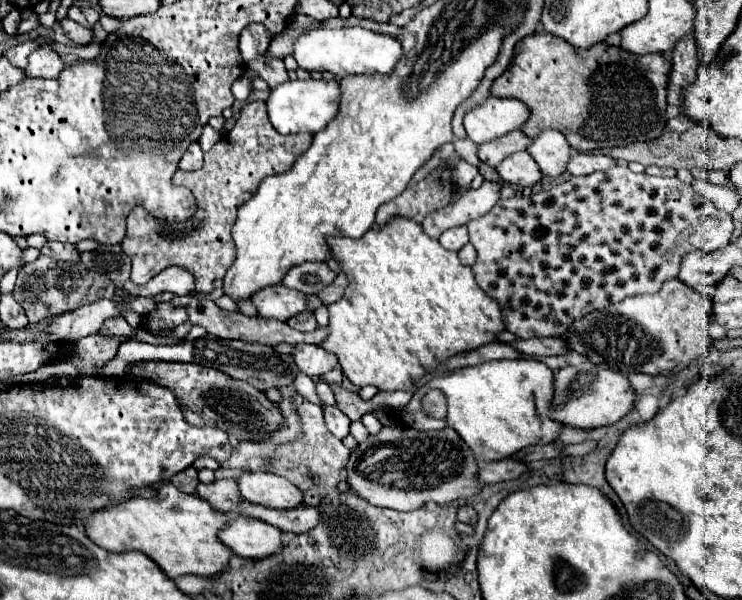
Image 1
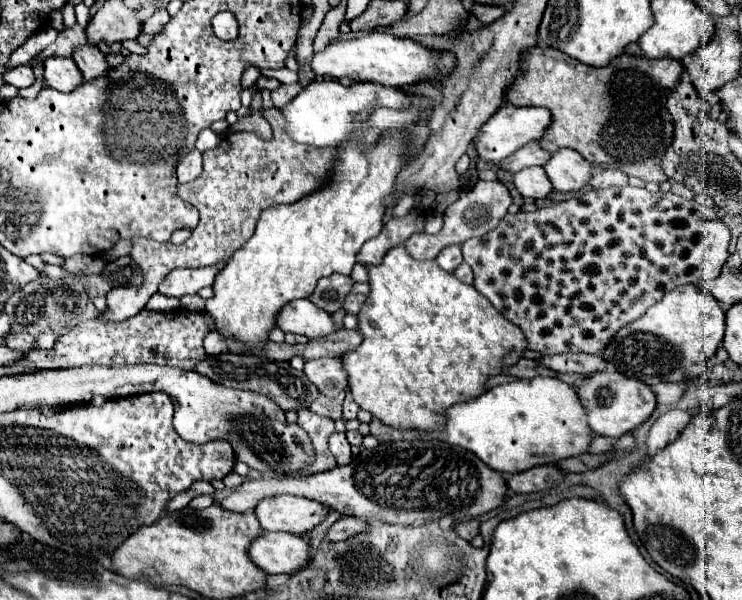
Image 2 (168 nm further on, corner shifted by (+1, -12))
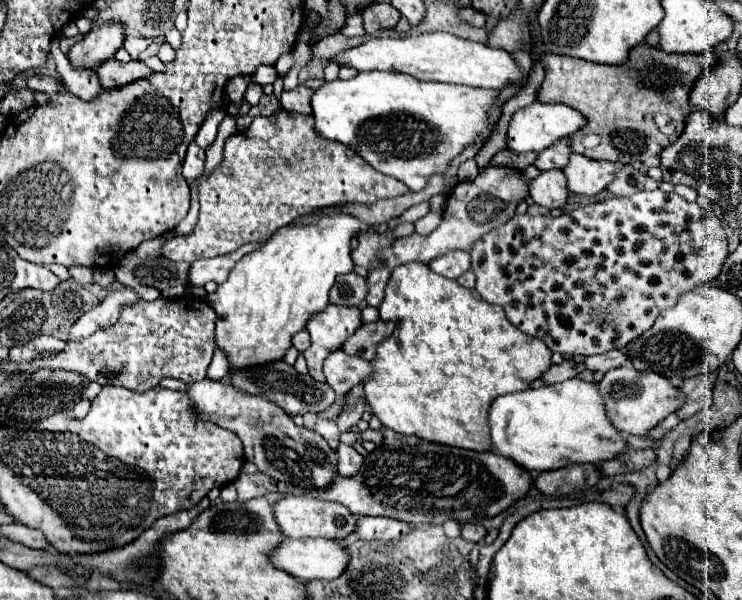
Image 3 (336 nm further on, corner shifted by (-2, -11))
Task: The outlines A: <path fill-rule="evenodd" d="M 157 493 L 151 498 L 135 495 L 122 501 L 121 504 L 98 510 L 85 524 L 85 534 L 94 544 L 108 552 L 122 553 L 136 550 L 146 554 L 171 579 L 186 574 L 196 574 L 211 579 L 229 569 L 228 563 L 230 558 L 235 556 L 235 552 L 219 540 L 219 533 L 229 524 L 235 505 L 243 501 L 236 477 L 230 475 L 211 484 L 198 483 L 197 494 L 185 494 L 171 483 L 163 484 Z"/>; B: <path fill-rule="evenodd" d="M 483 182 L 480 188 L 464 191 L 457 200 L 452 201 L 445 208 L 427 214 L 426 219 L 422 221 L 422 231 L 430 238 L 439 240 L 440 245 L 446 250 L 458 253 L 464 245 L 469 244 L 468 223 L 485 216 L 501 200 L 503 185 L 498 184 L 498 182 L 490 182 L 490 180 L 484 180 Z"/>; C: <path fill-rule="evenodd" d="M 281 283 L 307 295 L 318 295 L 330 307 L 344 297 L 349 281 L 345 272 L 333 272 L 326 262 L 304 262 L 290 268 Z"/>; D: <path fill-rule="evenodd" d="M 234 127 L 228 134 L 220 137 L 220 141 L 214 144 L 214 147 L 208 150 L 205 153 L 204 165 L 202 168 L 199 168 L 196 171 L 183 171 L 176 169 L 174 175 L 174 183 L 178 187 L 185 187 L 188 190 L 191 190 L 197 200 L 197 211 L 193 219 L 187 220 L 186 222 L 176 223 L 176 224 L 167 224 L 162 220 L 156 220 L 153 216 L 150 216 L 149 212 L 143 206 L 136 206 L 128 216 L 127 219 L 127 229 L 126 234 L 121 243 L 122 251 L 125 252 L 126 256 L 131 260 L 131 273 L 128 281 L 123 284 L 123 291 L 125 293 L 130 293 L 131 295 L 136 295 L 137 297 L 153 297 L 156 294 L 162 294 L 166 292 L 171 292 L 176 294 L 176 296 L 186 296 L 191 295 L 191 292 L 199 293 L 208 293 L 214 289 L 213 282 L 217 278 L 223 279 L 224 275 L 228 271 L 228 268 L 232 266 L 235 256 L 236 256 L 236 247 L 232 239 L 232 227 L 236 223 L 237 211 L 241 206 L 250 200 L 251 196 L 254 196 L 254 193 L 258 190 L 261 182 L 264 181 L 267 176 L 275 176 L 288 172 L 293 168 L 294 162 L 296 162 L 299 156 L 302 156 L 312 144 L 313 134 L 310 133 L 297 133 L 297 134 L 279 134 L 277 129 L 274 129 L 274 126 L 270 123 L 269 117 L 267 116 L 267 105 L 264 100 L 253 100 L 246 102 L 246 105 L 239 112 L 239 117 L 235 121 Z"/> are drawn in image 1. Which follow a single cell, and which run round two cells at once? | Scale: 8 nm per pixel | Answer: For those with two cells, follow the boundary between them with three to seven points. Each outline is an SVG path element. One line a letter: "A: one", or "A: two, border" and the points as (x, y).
A: two, border (196, 495), (205, 499), (218, 510), (231, 513)
B: two, border (466, 226), (449, 227), (437, 239)
C: two, border (337, 273), (334, 279), (316, 294)
D: two, border (128, 279), (141, 284), (165, 267), (177, 265), (185, 267), (193, 275), (195, 290)

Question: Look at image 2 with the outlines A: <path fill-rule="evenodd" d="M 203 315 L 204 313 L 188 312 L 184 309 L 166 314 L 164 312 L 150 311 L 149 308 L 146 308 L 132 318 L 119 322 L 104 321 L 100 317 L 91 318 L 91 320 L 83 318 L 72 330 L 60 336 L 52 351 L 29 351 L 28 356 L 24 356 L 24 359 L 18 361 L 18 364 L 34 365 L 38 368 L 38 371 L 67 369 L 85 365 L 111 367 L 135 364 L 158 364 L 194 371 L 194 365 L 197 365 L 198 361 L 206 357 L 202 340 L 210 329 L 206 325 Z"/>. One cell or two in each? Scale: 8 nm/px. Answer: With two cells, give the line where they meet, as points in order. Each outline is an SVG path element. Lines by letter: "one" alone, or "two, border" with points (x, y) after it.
A: one

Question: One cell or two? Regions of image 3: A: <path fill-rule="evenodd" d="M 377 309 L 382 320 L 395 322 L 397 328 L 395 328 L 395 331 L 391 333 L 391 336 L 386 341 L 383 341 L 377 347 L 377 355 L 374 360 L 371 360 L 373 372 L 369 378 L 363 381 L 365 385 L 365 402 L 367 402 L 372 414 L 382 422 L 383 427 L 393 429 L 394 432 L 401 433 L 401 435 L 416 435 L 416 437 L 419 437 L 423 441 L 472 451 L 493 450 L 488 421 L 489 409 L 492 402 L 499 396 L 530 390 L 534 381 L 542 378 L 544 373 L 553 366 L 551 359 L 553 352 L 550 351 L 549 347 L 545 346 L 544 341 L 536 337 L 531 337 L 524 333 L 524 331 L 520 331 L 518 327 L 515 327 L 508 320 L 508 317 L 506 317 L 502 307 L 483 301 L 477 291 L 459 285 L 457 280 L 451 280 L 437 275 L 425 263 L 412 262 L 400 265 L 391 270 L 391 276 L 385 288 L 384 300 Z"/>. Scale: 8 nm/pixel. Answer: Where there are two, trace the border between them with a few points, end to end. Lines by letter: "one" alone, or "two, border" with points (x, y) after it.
A: one

